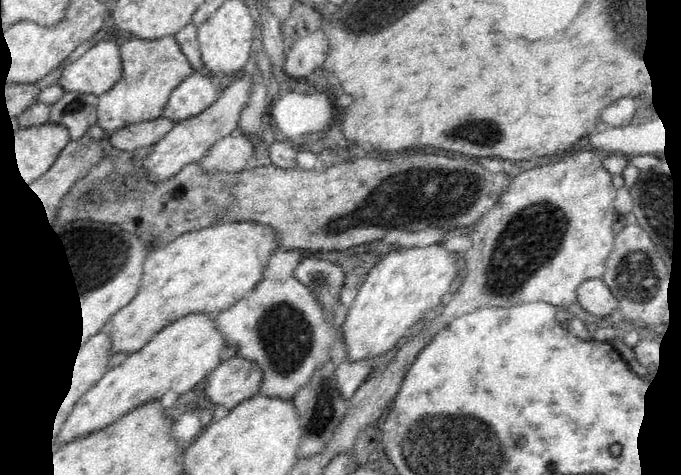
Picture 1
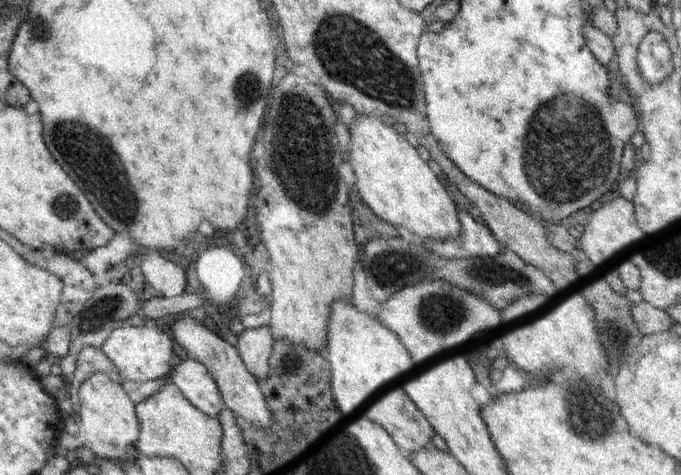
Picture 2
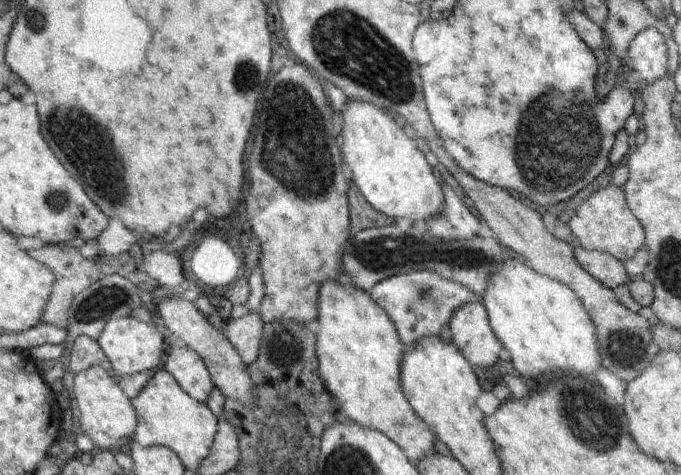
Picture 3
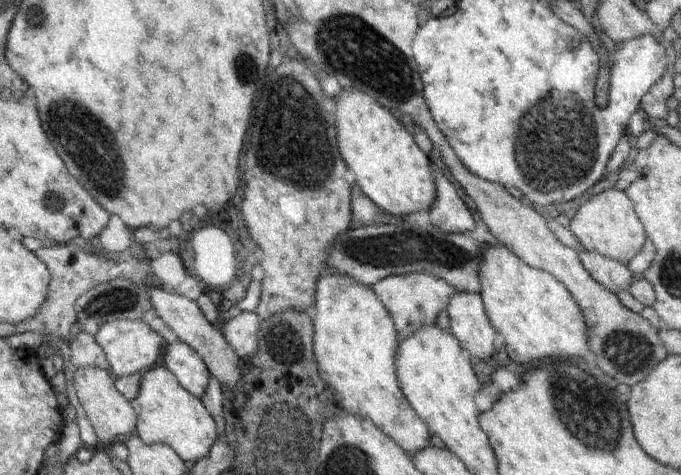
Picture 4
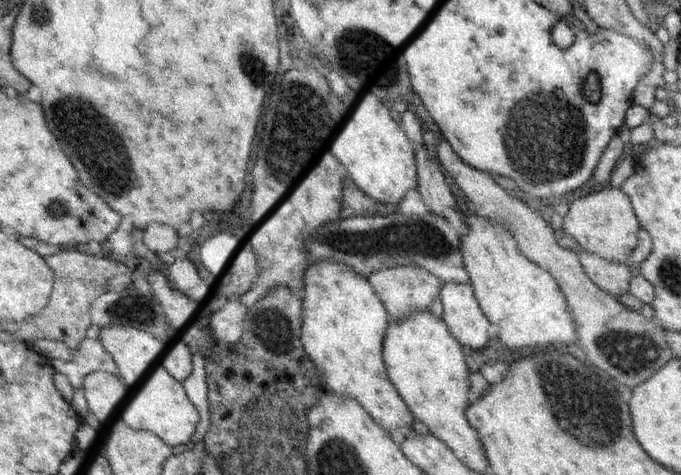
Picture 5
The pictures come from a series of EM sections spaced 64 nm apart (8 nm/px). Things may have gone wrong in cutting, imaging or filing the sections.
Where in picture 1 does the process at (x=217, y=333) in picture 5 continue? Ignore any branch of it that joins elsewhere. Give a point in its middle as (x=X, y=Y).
(x=236, y=153)

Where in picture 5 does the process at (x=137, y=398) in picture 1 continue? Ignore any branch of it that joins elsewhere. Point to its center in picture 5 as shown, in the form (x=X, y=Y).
(x=425, y=360)

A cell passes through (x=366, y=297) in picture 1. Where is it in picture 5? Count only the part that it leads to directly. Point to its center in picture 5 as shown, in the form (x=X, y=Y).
(x=360, y=133)

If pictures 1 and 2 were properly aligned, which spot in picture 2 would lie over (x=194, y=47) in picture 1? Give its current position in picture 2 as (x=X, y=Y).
(x=149, y=384)

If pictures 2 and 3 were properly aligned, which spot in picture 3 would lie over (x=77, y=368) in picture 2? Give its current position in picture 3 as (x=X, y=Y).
(x=72, y=360)

